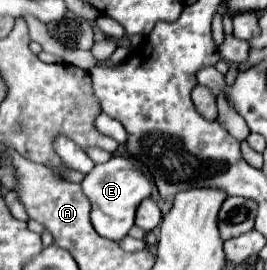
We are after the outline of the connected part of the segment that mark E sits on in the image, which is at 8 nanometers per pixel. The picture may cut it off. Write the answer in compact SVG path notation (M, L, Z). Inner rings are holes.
M114 155L108 163L96 165L84 177L82 189L84 189L86 197L92 203L90 219L92 219L92 225L96 229L96 233L100 237L106 237L106 239L112 239L112 241L120 241L120 239L124 239L128 235L130 227L134 225L134 217L136 217L136 209L138 209L140 201L150 197L152 183L142 173L142 169L138 167L138 163L132 157Z

